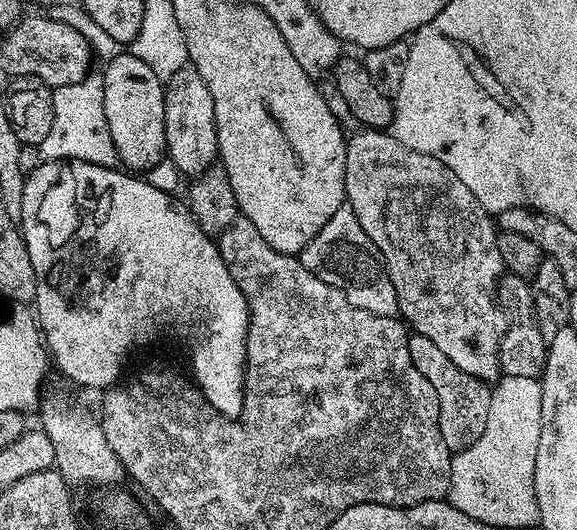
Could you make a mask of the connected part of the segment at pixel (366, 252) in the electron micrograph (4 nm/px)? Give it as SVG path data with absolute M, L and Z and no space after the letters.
M344 205L329 217L329 221L325 221L321 233L305 245L301 258L309 273L321 277L325 285L333 285L333 289L345 293L349 305L378 315L399 315L397 293L383 270L383 260L379 258L375 244L369 241L365 229L361 229L361 221L357 221L357 213L353 213L351 207Z

